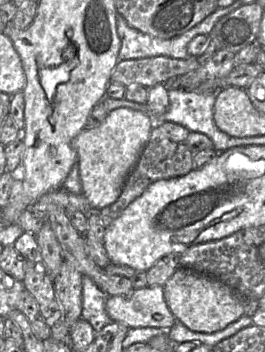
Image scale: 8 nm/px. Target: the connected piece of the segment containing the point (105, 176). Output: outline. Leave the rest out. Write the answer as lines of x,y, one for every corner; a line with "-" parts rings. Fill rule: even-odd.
128,107
118,108
108,112
100,125
86,127
72,140
72,147
77,153
82,194
93,209
103,209
118,199
149,140
154,124
151,114

